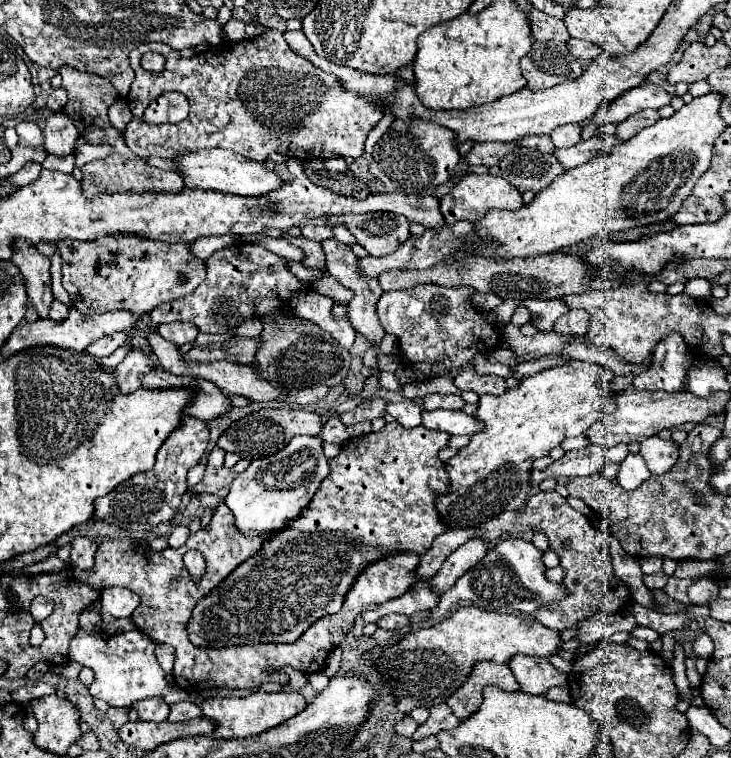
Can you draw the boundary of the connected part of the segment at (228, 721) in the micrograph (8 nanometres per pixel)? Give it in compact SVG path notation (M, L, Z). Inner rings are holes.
M279 691L279 693L251 693L247 697L214 697L207 698L201 703L203 715L213 719L217 723L215 737L221 739L237 739L237 737L251 737L259 735L267 729L273 729L275 725L295 717L307 707L307 701L297 691Z

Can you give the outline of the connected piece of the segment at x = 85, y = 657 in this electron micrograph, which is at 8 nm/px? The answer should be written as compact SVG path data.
M133 629L127 633L119 633L113 637L89 635L85 631L77 631L75 639L69 645L69 657L85 667L91 667L95 673L95 681L89 687L93 697L99 697L115 707L131 707L131 703L159 695L169 705L179 701L191 701L188 693L178 687L170 689L165 681L165 673L155 659L155 643L145 637L141 631Z

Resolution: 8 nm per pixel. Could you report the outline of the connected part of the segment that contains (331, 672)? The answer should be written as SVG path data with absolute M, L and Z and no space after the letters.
M337 647L327 658L323 672L330 678L334 677L340 669L342 660L342 647Z

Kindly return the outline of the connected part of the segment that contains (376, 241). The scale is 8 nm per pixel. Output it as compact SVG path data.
M365 213L365 215L331 215L327 225L345 223L357 237L357 243L373 257L393 253L409 237L409 221L395 213Z

